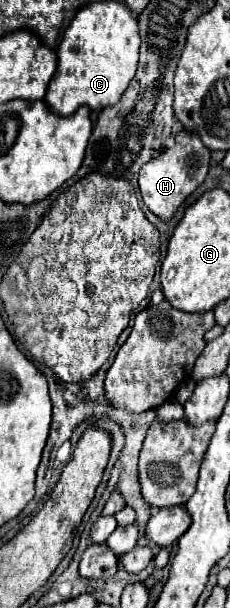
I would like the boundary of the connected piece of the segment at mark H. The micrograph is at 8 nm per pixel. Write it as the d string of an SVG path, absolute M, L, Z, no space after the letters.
M181 130L175 136L175 146L163 150L157 158L153 158L141 168L139 172L141 198L155 216L159 216L161 220L169 220L175 214L175 210L187 200L187 196L195 192L197 186L203 184L207 170L209 170L209 150L195 132Z

